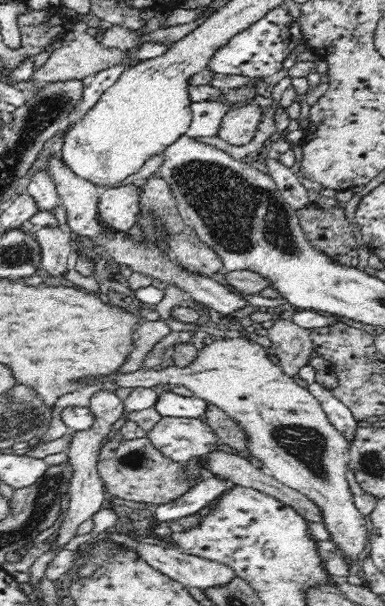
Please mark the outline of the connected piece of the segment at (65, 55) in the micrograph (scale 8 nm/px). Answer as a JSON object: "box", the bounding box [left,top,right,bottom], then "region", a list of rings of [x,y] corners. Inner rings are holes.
{"box":[31,20,138,86],"region":[[[81,20],[69,24],[60,47],[51,53],[47,61],[33,74],[31,80],[39,86],[55,82],[88,81],[91,76],[105,68],[111,68],[111,66],[117,66],[117,64],[123,64],[123,62],[130,64],[130,66],[138,63],[135,59],[131,59],[126,51],[105,47],[102,43],[96,41],[93,36],[87,33],[88,27]]]}

